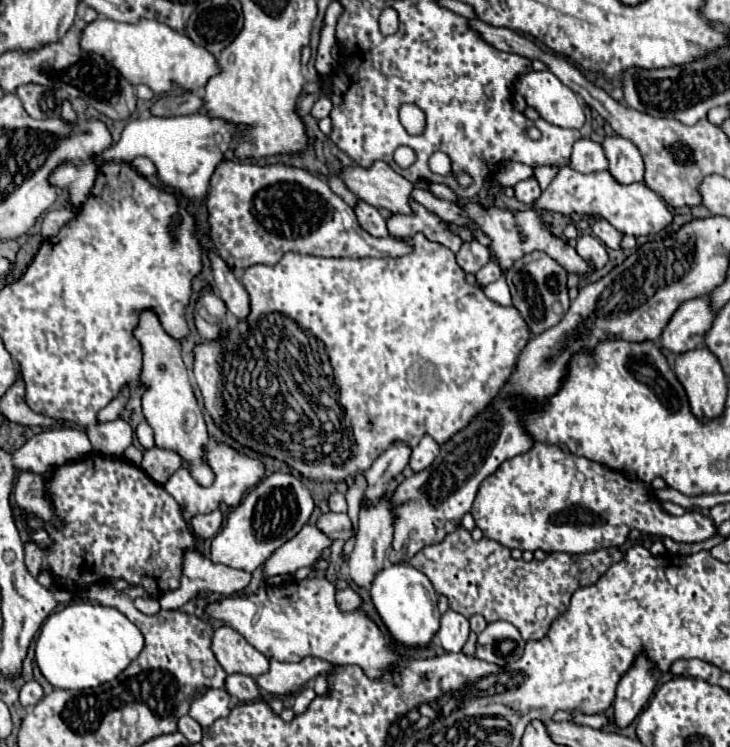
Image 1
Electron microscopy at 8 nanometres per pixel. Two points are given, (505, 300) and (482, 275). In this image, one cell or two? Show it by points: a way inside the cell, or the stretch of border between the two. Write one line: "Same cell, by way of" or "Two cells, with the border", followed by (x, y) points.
Two cells, with the border (483, 288), (498, 281), (502, 275), (503, 270)

